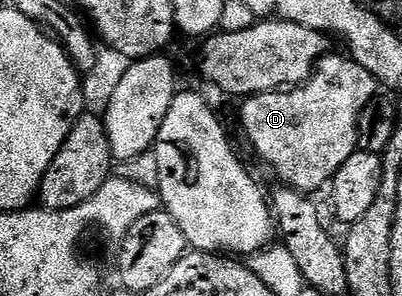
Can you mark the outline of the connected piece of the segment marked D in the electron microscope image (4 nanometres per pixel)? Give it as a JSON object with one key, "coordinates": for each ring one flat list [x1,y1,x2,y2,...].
{"coordinates":[[324,55,309,78,298,87,252,95,242,100,239,119,243,122,243,135,248,145,255,150,256,157,279,178,280,184,294,187,297,191,316,193,330,184,337,169,341,169,341,165,345,165,345,161,349,161,351,154,358,148,357,121,365,105,376,98,375,78,361,69,361,65,357,65,354,59,343,55]]}

